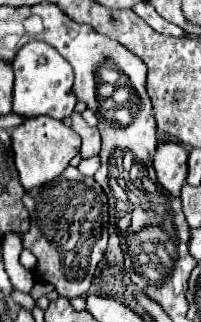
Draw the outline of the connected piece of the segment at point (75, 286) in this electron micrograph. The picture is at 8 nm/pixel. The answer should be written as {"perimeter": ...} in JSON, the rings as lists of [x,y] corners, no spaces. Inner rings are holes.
{"perimeter":[[[67,168],[59,178],[37,188],[37,198],[35,188],[23,196],[23,204],[31,214],[31,228],[21,234],[21,242],[23,248],[37,256],[35,276],[41,282],[53,284],[55,290],[69,300],[89,290],[95,268],[107,250],[109,210],[105,200],[107,196],[101,186],[93,178],[79,174],[77,168]],[[75,226],[83,226],[83,230],[73,230]]]}

